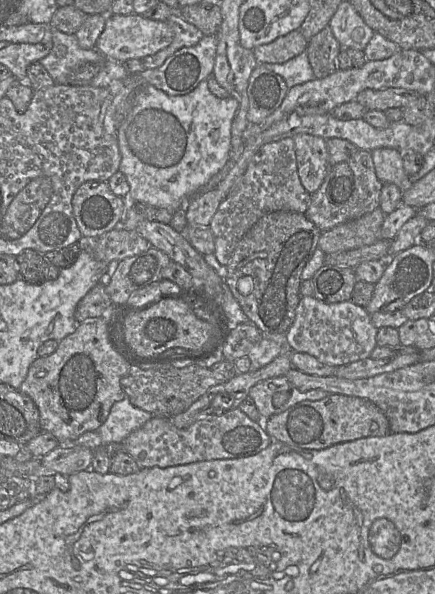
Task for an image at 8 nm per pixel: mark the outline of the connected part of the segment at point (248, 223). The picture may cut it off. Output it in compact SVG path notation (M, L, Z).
M293 138L265 144L252 157L208 226L214 235L214 255L221 265L228 266L239 241L261 217L275 211L304 214L310 202L311 194L306 191L299 178Z

